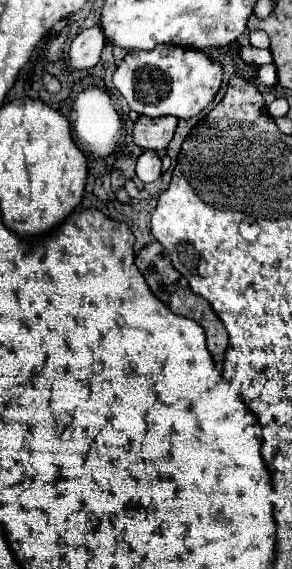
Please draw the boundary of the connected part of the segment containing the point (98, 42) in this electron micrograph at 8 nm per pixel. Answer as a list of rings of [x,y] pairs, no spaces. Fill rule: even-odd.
[[[99,26],[83,30],[71,42],[63,72],[79,72],[79,70],[93,68],[101,58],[103,46],[105,46],[105,38],[103,38]]]

